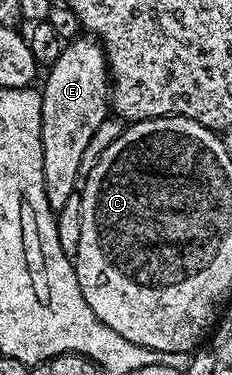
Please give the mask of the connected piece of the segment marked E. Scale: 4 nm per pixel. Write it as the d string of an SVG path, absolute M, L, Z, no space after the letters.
M80 37L70 40L64 46L61 57L50 64L47 80L41 86L43 97L43 124L41 125L41 149L43 150L43 180L45 181L45 197L49 201L52 212L58 213L69 201L69 195L77 191L81 175L75 170L83 163L83 154L92 150L97 129L109 118L109 72L107 56L103 53L103 45L94 37Z

